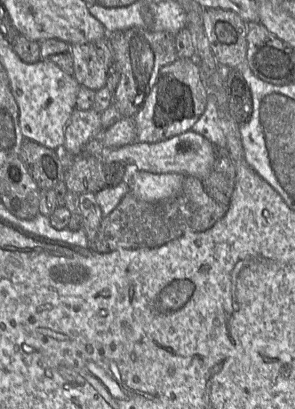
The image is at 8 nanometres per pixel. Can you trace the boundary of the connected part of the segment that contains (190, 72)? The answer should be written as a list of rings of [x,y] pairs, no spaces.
[[[177,58],[160,69],[156,81],[142,107],[134,116],[136,141],[156,143],[191,130],[205,110],[207,90],[195,59]]]

